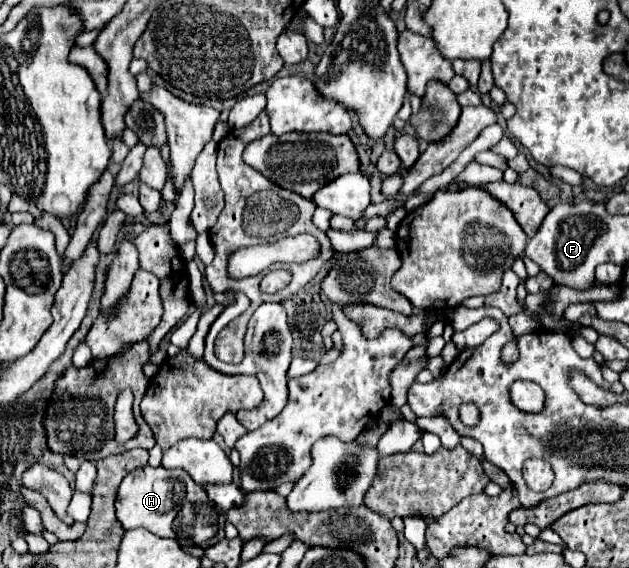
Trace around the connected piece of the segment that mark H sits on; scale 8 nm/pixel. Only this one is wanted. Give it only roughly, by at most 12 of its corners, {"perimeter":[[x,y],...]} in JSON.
{"perimeter":[[143,466],[119,486],[125,530],[181,546],[223,538],[223,514],[183,470]]}

